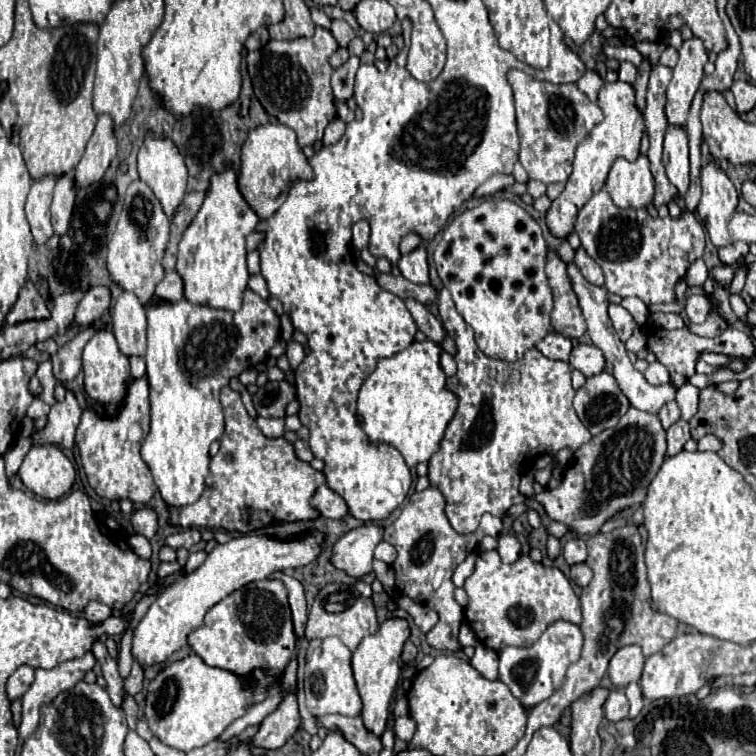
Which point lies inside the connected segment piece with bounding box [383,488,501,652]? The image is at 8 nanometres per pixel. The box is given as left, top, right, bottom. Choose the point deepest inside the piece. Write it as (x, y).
(428, 550)

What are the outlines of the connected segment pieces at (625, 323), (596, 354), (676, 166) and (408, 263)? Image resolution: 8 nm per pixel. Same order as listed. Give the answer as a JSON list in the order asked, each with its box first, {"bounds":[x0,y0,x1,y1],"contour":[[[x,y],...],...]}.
[{"bounds":[609,304,637,342],"contour":[[[609,304],[609,318],[613,322],[615,332],[619,332],[619,338],[625,342],[633,330],[637,328],[637,322],[633,320],[633,316],[621,306],[621,304]]]},{"bounds":[569,344,605,378],"contour":[[[577,344],[571,352],[571,358],[569,358],[569,364],[579,370],[581,374],[585,374],[587,378],[589,376],[595,376],[595,374],[601,374],[605,370],[605,358],[603,358],[603,352],[591,344]]]},{"bounds":[663,126,689,198],"contour":[[[669,126],[663,144],[663,164],[669,182],[677,188],[677,198],[683,198],[689,188],[689,142],[683,128]]]},{"bounds":[399,244,429,284],"contour":[[[421,244],[413,252],[401,256],[399,270],[407,280],[411,280],[415,284],[429,284],[429,265],[425,246]]]}]

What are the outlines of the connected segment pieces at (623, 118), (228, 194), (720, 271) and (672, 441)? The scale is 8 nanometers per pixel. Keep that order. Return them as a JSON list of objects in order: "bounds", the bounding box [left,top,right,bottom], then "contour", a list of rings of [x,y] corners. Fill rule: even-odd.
[{"bounds":[545,82,645,238],"contour":[[[605,82],[603,88],[599,90],[599,108],[603,110],[603,116],[605,116],[603,122],[599,122],[587,134],[587,138],[577,146],[575,158],[573,158],[573,172],[565,184],[565,190],[557,200],[551,202],[549,210],[545,212],[545,224],[549,232],[557,238],[567,238],[573,232],[579,210],[589,202],[593,194],[597,194],[605,186],[611,164],[619,156],[625,156],[629,162],[637,160],[639,156],[639,142],[645,132],[645,124],[643,124],[641,112],[635,108],[633,86],[625,82],[613,82],[613,84]]]},{"bounds":[177,168,259,312],"contour":[[[229,168],[223,174],[215,174],[201,210],[179,242],[177,274],[183,280],[185,300],[231,312],[241,308],[243,292],[249,280],[245,238],[255,230],[257,220],[259,216],[249,208],[249,204],[245,204],[245,198],[237,188],[237,172]]]},{"bounds":[711,256,745,288],"contour":[[[741,256],[735,264],[731,264],[731,266],[717,266],[717,268],[713,268],[711,270],[711,276],[713,276],[713,280],[721,286],[721,288],[729,288],[731,286],[731,280],[733,280],[733,276],[735,276],[735,272],[741,268],[745,264],[745,256]]]},{"bounds":[667,420,691,456],"contour":[[[679,420],[667,430],[667,456],[675,456],[683,450],[683,444],[691,438],[689,424],[685,420]]]}]

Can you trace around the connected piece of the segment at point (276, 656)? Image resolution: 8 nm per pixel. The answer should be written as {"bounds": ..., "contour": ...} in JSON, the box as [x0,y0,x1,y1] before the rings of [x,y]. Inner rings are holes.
{"bounds":[187,580,297,686],"contour":[[[259,580],[247,584],[209,608],[203,622],[203,626],[189,632],[187,644],[207,666],[223,668],[243,678],[251,678],[253,670],[261,668],[273,678],[273,686],[281,684],[281,676],[291,660],[297,638],[287,602],[287,590],[281,580]]]}

